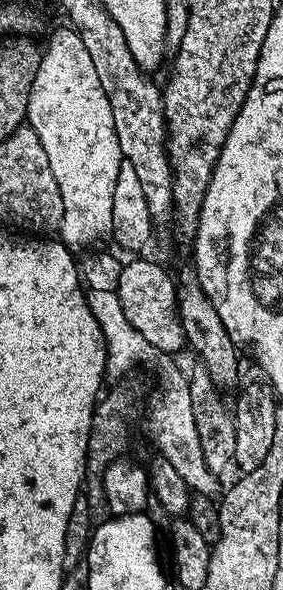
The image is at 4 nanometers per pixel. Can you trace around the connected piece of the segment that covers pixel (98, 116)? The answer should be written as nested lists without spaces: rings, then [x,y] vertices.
[[[74,28],[66,29],[57,31],[51,43],[46,43],[43,59],[29,91],[26,125],[37,132],[41,148],[45,148],[45,156],[49,156],[53,180],[57,180],[57,188],[61,188],[63,219],[59,221],[58,237],[64,246],[76,248],[87,246],[115,230],[113,184],[117,184],[117,172],[124,160],[117,144],[117,132],[113,128],[113,108],[109,108],[109,96],[105,96],[105,88],[101,88],[101,80],[97,80],[97,68],[93,68],[93,60],[85,44],[81,44],[79,33]]]

